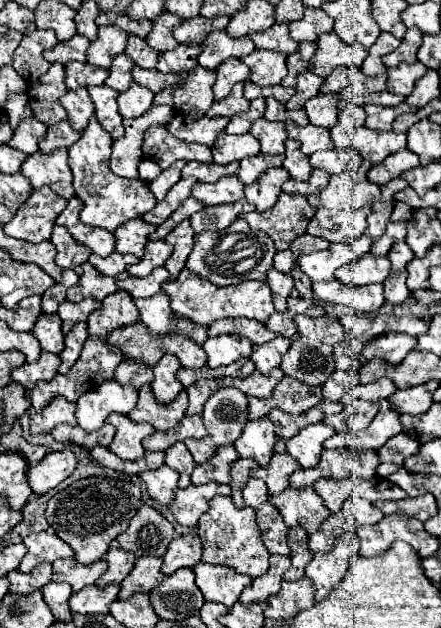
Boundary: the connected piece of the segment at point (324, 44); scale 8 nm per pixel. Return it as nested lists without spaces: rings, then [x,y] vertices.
[[[329,32],[319,36],[317,52],[309,60],[309,70],[317,76],[327,78],[333,68],[339,66],[361,66],[367,56],[367,50],[361,44],[345,44],[337,34]]]

